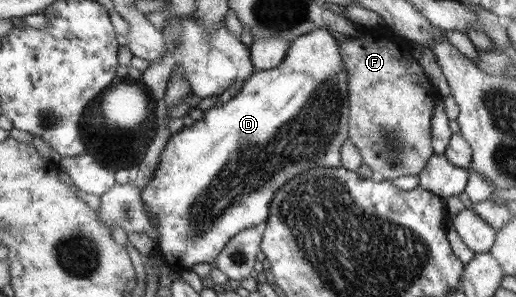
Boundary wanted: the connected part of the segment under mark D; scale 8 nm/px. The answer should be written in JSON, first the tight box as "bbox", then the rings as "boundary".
{"bbox":[140,27,348,270],"boundary":[[[319,27],[307,34],[294,38],[287,47],[285,59],[280,66],[270,70],[255,71],[246,83],[239,87],[239,91],[231,100],[204,110],[203,118],[194,121],[189,126],[184,126],[178,133],[172,134],[159,155],[158,169],[155,170],[153,178],[143,187],[140,195],[146,204],[145,209],[151,215],[155,215],[154,229],[158,237],[155,240],[155,250],[160,253],[162,262],[174,270],[188,270],[194,264],[213,262],[217,255],[223,250],[225,243],[240,230],[252,226],[263,226],[269,210],[271,210],[271,199],[275,193],[286,183],[286,180],[296,177],[299,173],[310,168],[328,166],[338,167],[341,165],[340,148],[348,139],[348,80],[341,60],[339,41],[329,32],[327,27]]]}

